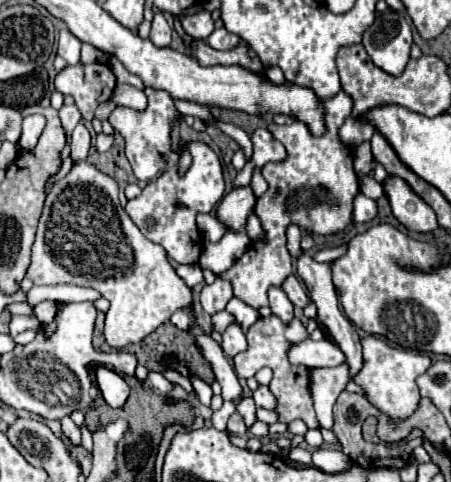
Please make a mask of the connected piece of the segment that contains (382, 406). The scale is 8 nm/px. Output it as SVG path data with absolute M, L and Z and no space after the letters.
M375 335L361 337L361 347L363 347L363 367L353 375L353 383L357 383L363 389L365 399L389 419L393 421L409 419L419 407L421 399L415 379L431 367L428 353L387 345L383 339Z

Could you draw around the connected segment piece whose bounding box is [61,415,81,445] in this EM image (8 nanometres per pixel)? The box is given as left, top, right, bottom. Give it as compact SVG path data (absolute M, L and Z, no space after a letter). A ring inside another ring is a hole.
M65 415L65 417L61 419L61 427L63 427L63 433L65 433L75 445L81 443L81 431L79 431L79 427L71 421L69 415Z

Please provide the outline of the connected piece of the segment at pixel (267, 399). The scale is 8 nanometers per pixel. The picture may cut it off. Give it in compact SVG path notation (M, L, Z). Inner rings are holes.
M259 385L259 387L253 391L253 399L255 399L257 407L265 407L265 409L273 409L273 407L275 407L275 397L267 391L265 385Z

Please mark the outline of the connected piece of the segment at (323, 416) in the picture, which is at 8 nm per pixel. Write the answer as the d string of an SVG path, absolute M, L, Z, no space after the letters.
M343 361L337 367L317 367L311 371L311 393L315 401L315 413L321 427L333 427L333 405L337 395L349 381L349 365Z

